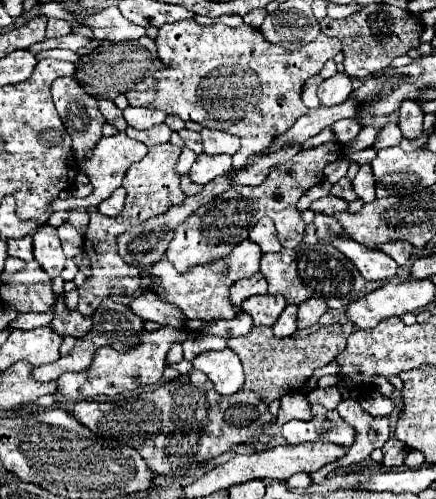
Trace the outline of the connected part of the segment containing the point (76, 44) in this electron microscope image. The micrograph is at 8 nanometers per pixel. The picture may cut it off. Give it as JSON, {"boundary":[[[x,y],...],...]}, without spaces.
{"boundary":[[[67,34],[67,36],[61,36],[61,38],[51,38],[51,40],[43,40],[35,46],[31,46],[31,52],[41,52],[41,50],[47,50],[47,48],[67,48],[67,50],[81,50],[89,44],[91,40],[85,38],[85,36],[79,36],[79,34]]]}

